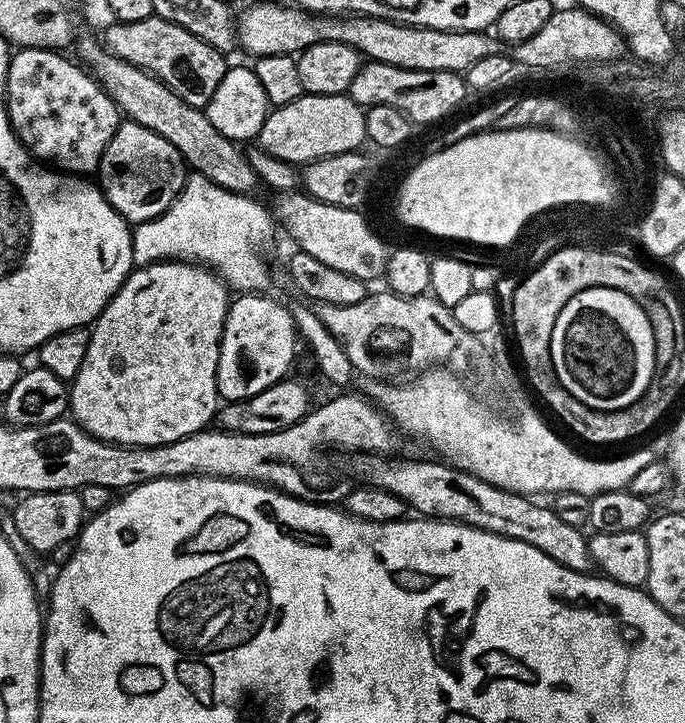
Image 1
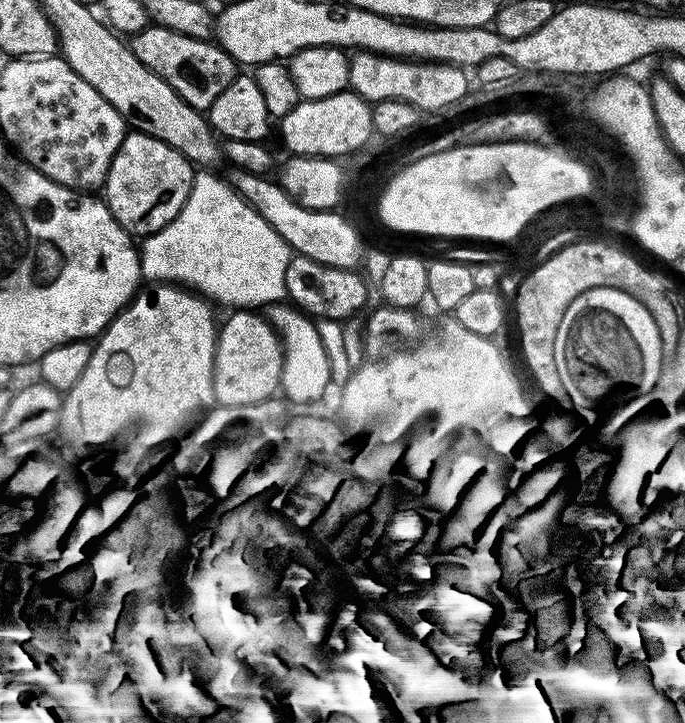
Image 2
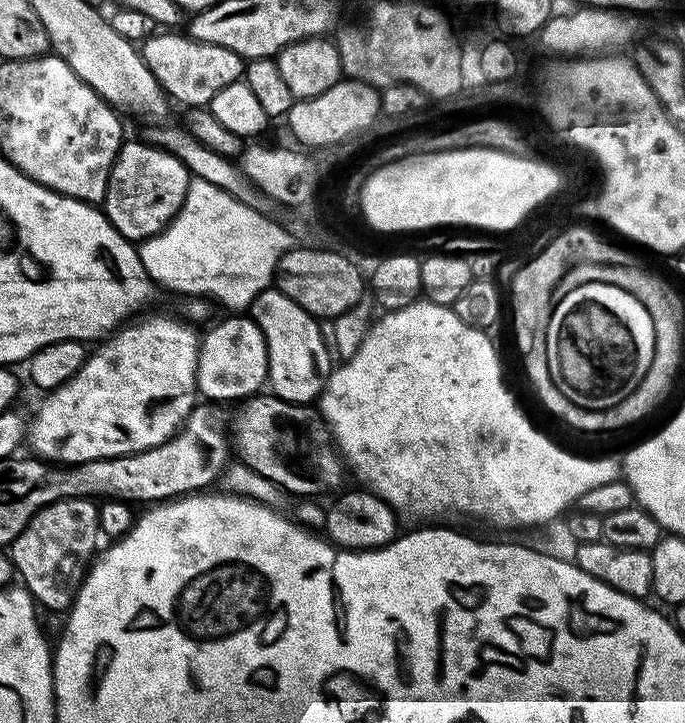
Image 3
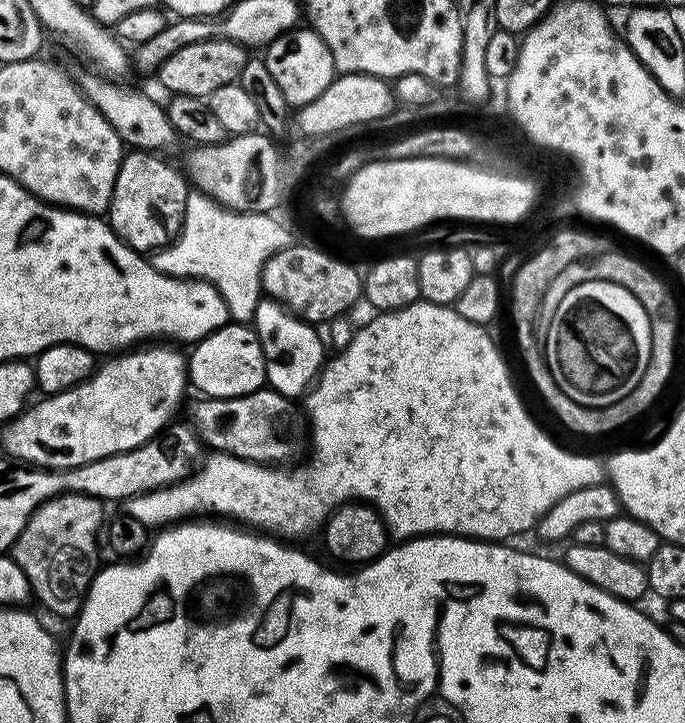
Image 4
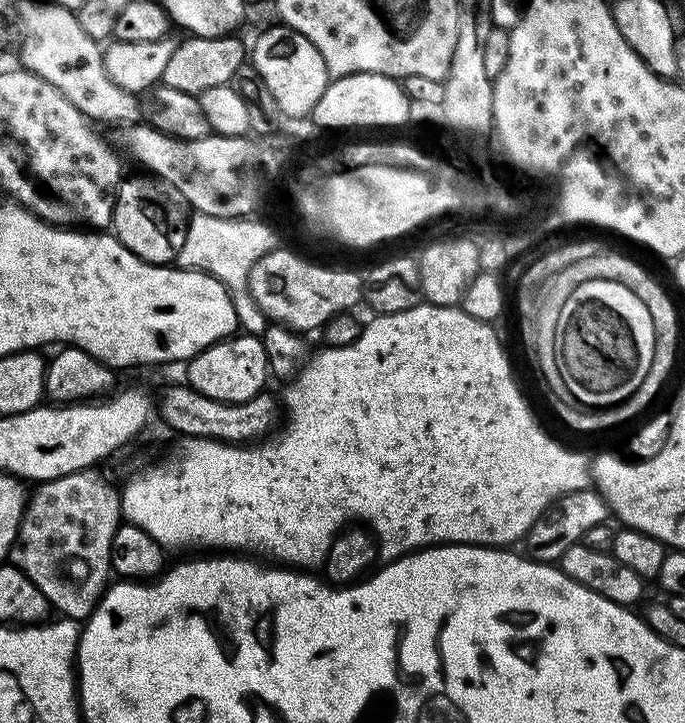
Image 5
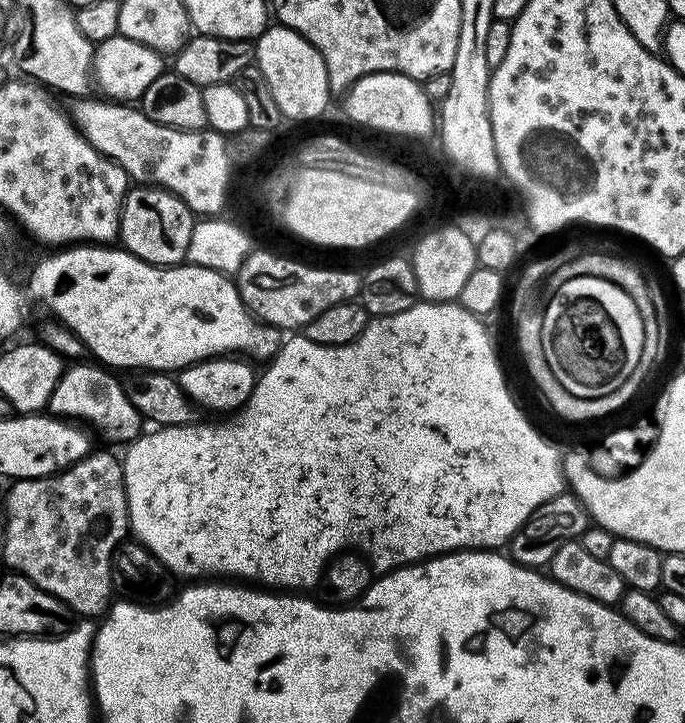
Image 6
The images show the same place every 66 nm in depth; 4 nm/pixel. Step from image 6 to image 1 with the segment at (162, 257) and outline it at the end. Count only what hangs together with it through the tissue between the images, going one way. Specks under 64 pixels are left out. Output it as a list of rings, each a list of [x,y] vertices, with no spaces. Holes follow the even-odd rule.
[[[125,119],[117,126],[114,138],[110,138],[102,154],[99,176],[99,187],[112,209],[129,225],[135,226],[158,218],[158,214],[162,214],[172,205],[174,198],[178,198],[184,188],[186,165],[178,150],[174,150],[162,134],[154,134],[154,130]]]

